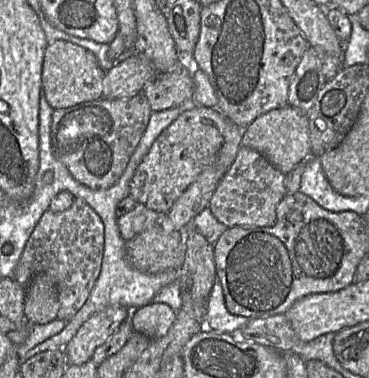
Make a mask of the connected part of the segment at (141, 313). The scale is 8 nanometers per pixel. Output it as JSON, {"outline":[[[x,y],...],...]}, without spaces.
{"outline":[[[151,303],[131,311],[130,322],[135,333],[156,340],[167,334],[176,317],[167,304]]]}

